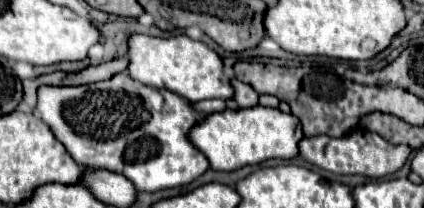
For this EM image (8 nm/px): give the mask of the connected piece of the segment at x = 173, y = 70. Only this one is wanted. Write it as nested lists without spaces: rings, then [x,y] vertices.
[[[132,35],[130,41],[130,65],[128,73],[132,79],[156,87],[170,89],[178,95],[184,95],[188,101],[204,101],[204,99],[232,99],[234,87],[230,79],[224,75],[222,57],[210,49],[206,43],[192,41],[188,35],[178,35],[170,39],[150,37],[150,35]]]

